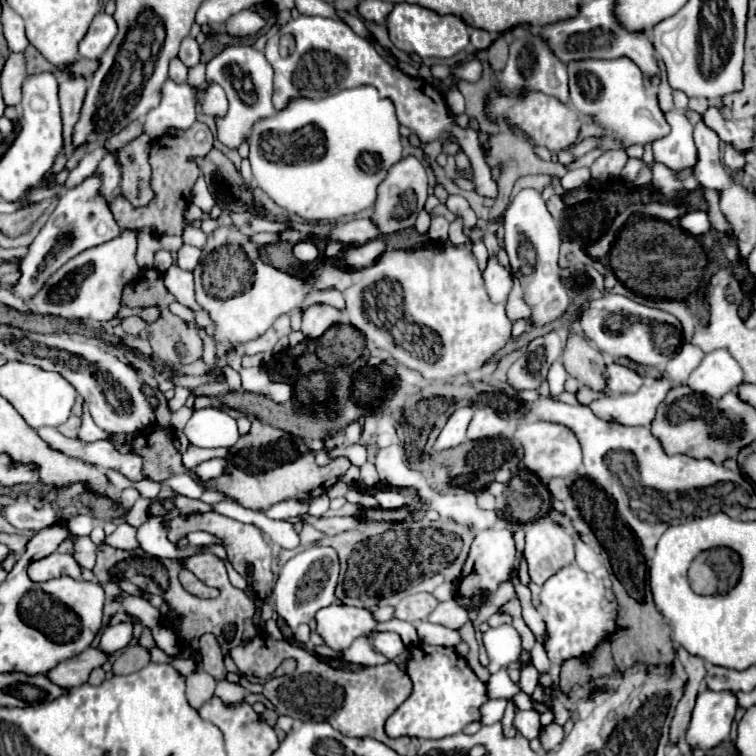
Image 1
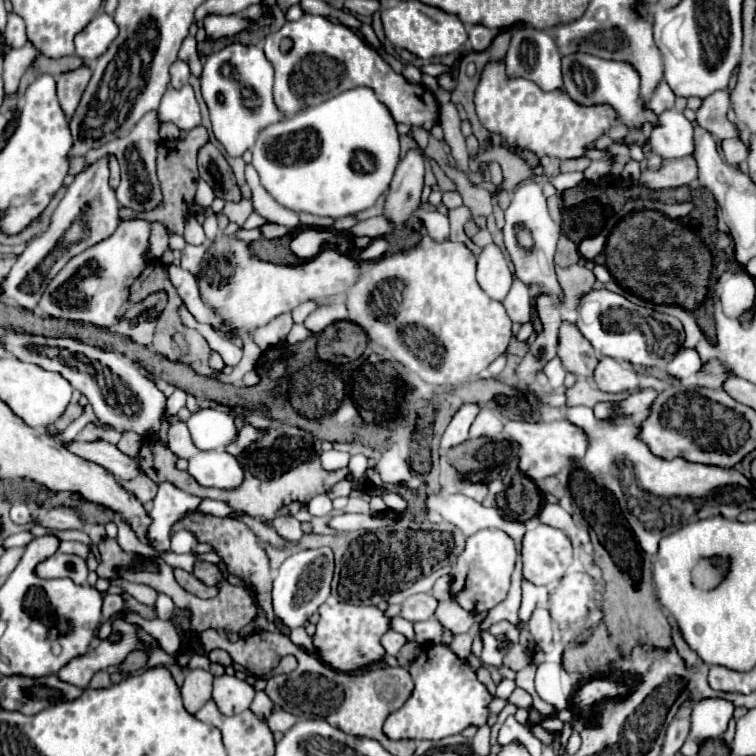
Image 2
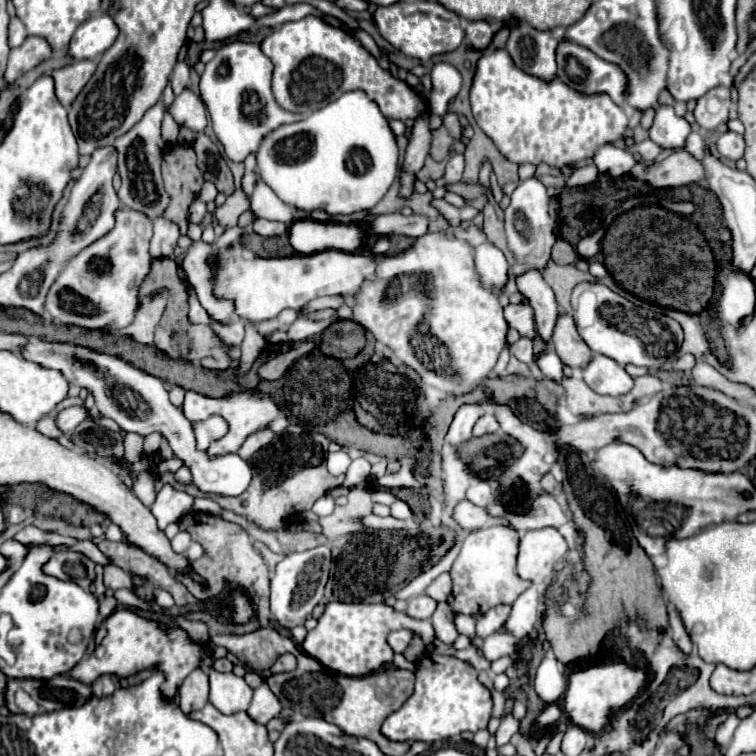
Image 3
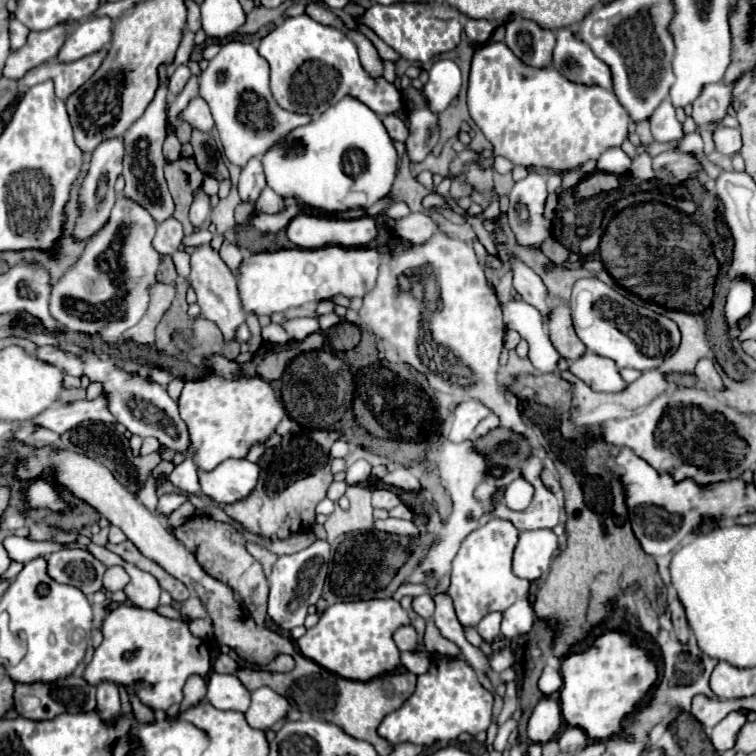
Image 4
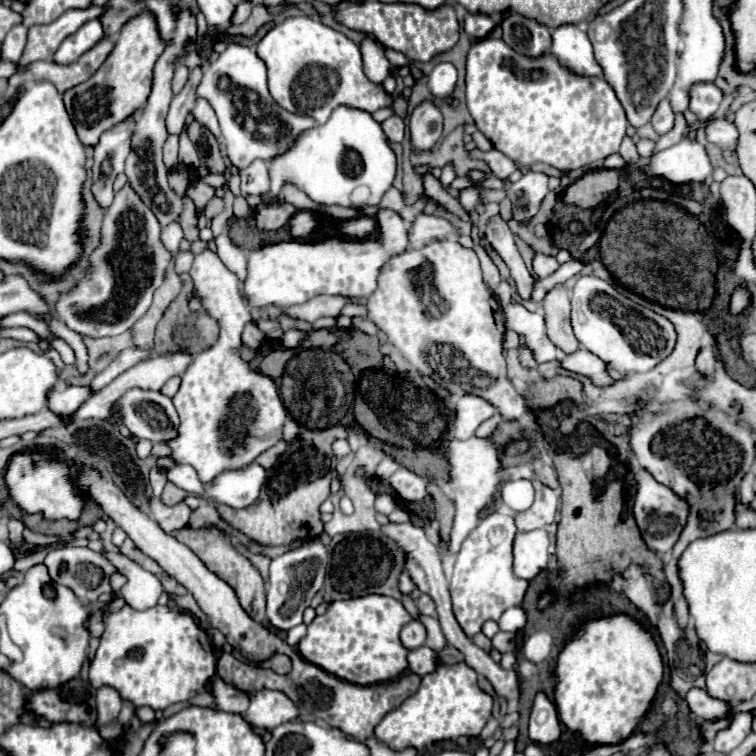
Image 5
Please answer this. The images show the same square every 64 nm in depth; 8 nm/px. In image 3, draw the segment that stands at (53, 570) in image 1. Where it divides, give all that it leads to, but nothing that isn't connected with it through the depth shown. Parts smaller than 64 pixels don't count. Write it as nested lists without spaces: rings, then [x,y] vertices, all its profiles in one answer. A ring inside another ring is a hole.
[[[54,552],[54,556],[42,566],[42,572],[60,580],[78,582],[86,588],[96,578],[94,562],[78,552]]]

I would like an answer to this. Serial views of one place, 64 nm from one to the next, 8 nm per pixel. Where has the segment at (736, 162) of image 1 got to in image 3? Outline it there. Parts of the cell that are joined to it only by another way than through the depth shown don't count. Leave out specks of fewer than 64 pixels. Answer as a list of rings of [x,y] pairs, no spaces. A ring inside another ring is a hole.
[[[726,132],[724,136],[720,136],[718,138],[718,152],[726,158],[726,160],[732,160],[732,162],[736,162],[736,160],[740,160],[742,156],[744,156],[744,138],[740,136],[740,134],[736,134],[736,132]]]

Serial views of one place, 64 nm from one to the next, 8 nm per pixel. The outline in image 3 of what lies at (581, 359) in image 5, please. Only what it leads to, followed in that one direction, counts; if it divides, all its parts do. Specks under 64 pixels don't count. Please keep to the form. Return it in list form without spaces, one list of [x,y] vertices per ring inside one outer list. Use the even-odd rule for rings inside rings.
[[[594,354],[592,364],[588,364],[588,368],[582,368],[582,376],[586,384],[598,394],[620,396],[630,392],[634,386],[634,378],[624,372],[624,366],[602,354]]]

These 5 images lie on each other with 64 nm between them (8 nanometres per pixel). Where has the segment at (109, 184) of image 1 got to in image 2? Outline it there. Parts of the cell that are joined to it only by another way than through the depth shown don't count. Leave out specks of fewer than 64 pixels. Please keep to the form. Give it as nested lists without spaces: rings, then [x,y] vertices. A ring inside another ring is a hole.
[[[110,156],[110,160],[108,160],[108,168],[110,168],[110,188],[116,190],[120,184],[120,166],[114,156]]]

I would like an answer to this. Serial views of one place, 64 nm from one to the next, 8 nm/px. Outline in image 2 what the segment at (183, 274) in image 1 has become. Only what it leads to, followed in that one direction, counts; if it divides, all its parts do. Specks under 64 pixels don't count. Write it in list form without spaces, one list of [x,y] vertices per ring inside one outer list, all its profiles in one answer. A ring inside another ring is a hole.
[[[172,264],[172,266],[168,266],[168,276],[170,276],[170,282],[176,288],[178,296],[182,298],[186,308],[196,316],[198,322],[204,322],[218,330],[224,330],[224,328],[220,328],[220,320],[216,320],[216,314],[200,300],[200,294],[196,288],[196,278],[190,272]]]

